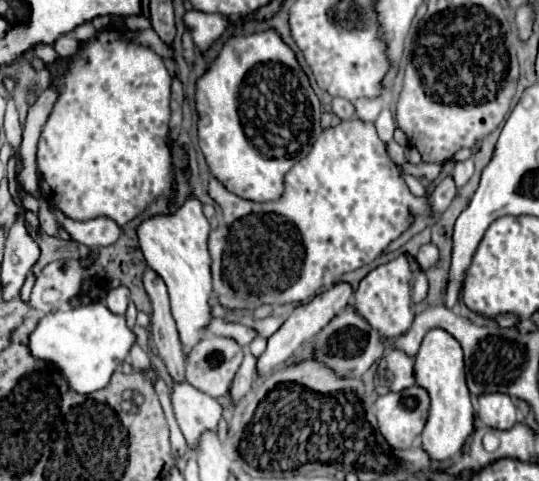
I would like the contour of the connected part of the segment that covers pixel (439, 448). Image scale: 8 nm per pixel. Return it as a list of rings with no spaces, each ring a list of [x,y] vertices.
[[[430,330],[416,356],[414,378],[420,388],[424,388],[430,396],[428,420],[422,432],[422,450],[430,456],[432,462],[446,462],[460,454],[466,438],[472,434],[474,412],[470,404],[470,394],[464,382],[464,360],[460,344],[444,330]]]

